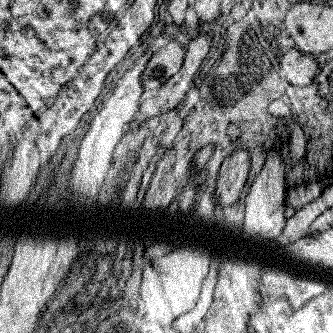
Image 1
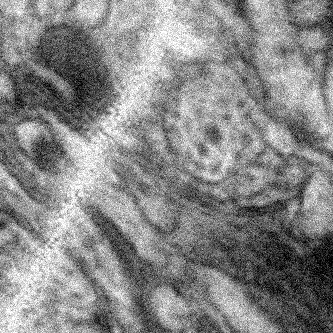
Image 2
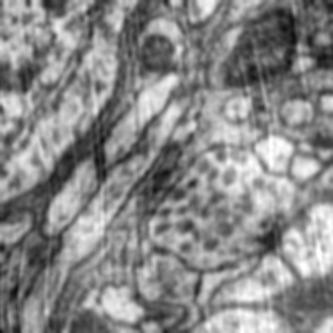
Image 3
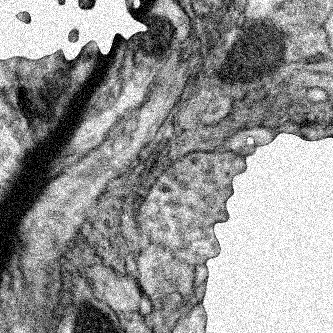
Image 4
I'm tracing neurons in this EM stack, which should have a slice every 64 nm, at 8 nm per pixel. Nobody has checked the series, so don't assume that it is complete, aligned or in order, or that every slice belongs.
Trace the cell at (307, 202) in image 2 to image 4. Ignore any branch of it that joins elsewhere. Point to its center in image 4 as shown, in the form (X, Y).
(119, 292)

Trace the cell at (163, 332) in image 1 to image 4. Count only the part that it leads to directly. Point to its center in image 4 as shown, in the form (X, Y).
(139, 331)

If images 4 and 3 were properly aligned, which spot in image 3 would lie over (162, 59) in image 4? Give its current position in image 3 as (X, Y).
(167, 73)

